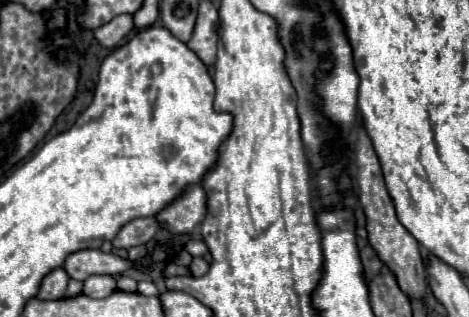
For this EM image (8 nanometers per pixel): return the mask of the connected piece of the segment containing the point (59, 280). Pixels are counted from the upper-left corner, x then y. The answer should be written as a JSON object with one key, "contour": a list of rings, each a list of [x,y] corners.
{"contour":[[[56,269],[56,271],[48,273],[40,285],[38,299],[62,299],[66,293],[68,281],[70,281],[70,277],[66,275],[64,269]]]}

